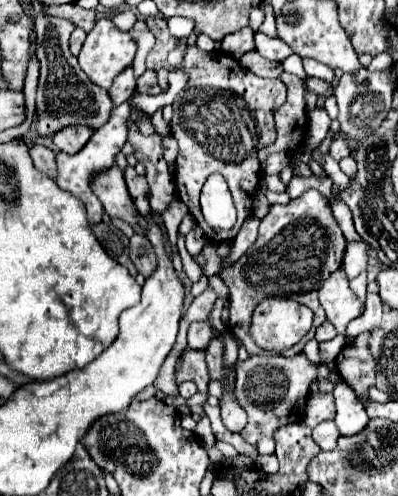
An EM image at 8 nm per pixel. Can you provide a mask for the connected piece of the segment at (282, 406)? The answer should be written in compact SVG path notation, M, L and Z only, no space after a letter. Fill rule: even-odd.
M274 352L250 356L244 362L236 362L234 398L246 410L248 422L242 430L242 438L255 444L262 436L272 436L280 426L296 422L304 414L304 406L310 394L310 386L316 380L316 364L304 354L284 358Z

